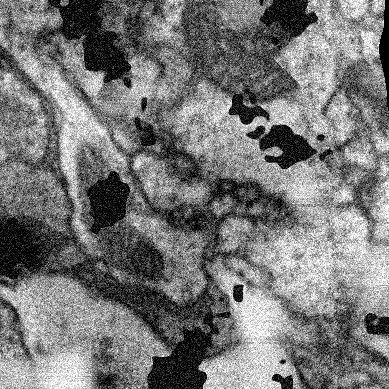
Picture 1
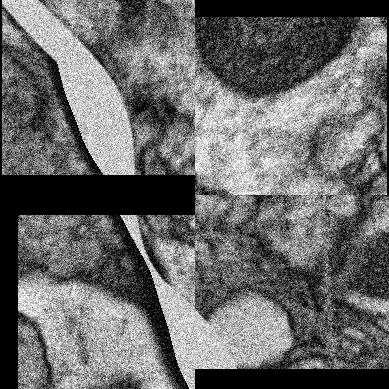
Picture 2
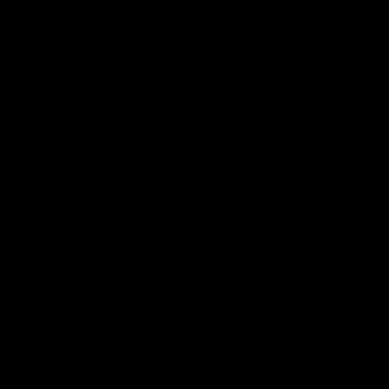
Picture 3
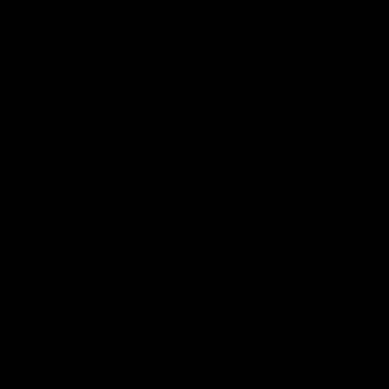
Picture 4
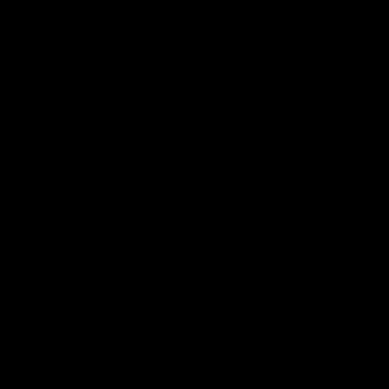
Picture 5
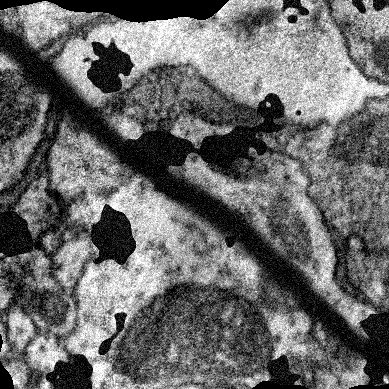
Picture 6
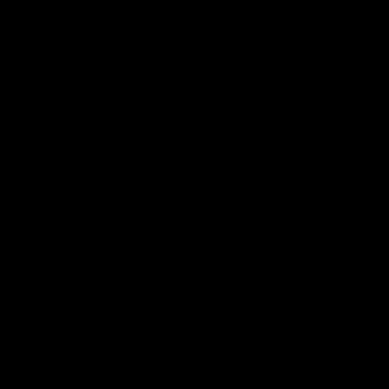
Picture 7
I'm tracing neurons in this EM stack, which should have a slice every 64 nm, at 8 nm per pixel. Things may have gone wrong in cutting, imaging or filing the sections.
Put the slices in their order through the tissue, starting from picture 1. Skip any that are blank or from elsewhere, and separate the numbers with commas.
1, 6, 2

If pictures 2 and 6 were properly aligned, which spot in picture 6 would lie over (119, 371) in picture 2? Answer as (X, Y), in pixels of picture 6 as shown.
(251, 39)

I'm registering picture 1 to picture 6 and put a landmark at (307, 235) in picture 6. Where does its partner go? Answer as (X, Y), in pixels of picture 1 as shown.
(81, 169)

